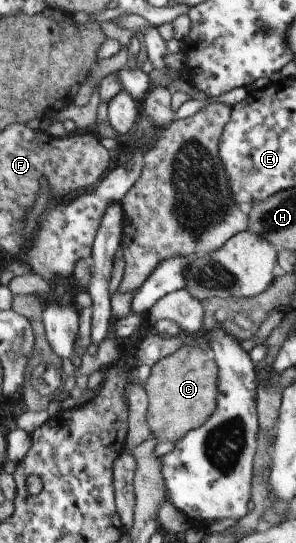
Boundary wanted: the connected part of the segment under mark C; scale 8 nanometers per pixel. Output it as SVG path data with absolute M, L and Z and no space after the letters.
M188 336L187 344L175 354L161 358L155 365L151 366L150 375L146 381L145 389L148 394L148 411L146 422L149 425L151 435L160 441L176 442L183 436L187 436L191 430L203 426L211 414L217 408L217 380L219 380L219 368L212 351L204 344L204 347L195 346L198 336Z

